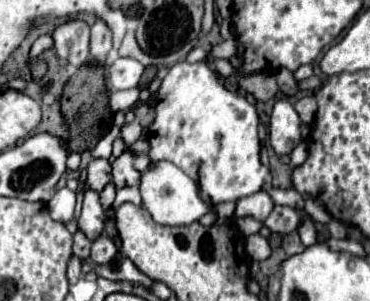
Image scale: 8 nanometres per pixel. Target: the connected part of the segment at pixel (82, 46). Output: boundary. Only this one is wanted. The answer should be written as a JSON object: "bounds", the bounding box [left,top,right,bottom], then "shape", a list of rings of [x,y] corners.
{"bounds":[51,20,91,68],"shape":[[[69,20],[59,24],[51,34],[55,42],[55,54],[69,62],[73,68],[91,60],[89,54],[89,24],[83,20]]]}

